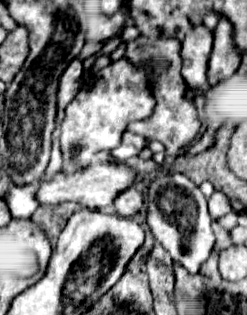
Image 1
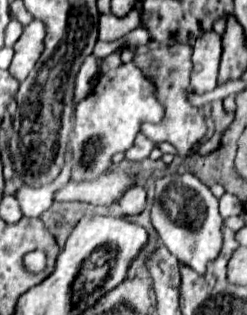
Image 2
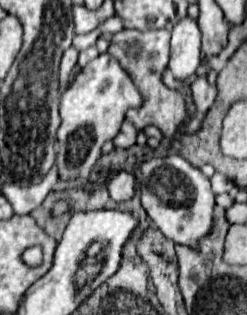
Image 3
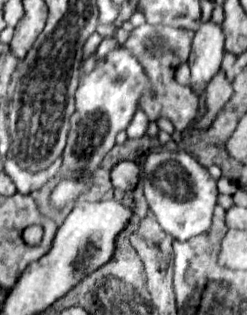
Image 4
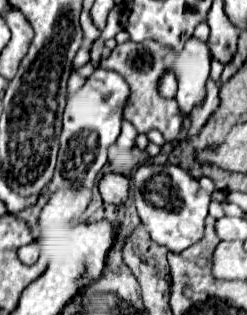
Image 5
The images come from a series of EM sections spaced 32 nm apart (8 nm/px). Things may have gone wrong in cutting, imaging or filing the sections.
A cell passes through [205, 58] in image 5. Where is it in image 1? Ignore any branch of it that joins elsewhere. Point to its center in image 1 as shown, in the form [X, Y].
[199, 44]

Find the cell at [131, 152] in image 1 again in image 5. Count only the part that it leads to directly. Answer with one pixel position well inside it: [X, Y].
[126, 141]

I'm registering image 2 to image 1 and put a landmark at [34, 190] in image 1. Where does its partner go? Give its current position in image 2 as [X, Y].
[47, 192]

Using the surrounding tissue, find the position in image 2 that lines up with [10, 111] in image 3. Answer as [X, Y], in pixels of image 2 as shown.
[26, 112]

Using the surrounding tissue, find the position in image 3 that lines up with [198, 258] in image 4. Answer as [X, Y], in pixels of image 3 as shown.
[200, 257]

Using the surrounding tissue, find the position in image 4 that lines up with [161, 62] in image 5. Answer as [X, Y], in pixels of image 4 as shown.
[174, 47]

